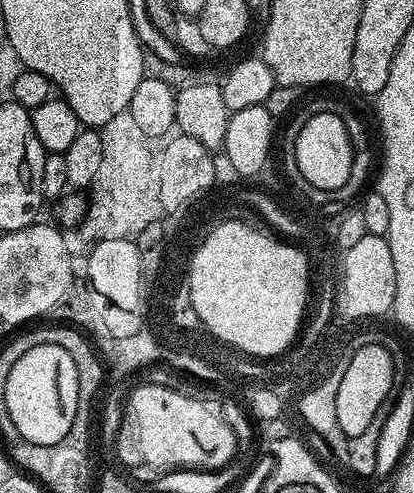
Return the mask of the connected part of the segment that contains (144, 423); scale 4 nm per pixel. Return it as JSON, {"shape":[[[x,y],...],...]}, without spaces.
{"shape":[[[166,384],[139,385],[129,393],[133,409],[133,445],[152,469],[179,465],[182,470],[218,470],[230,466],[237,456],[235,435],[226,416],[198,396],[171,390]]]}

